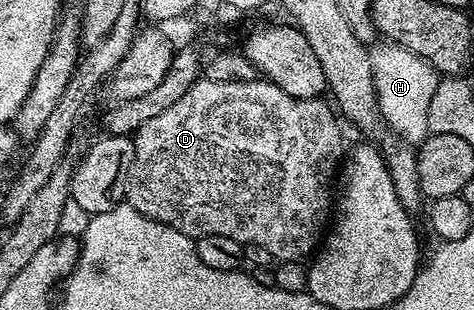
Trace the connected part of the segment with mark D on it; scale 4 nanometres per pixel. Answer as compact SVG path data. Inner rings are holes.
M198 80L188 89L186 96L182 96L182 100L170 104L166 108L166 112L154 116L154 120L146 120L142 124L142 128L136 130L133 144L134 162L126 183L127 202L134 208L138 208L138 212L142 216L158 220L193 240L202 236L230 236L230 240L238 240L243 246L265 245L270 255L281 262L299 262L307 259L321 245L322 239L329 229L330 215L334 210L332 185L335 182L337 185L338 171L341 169L342 159L346 154L344 134L340 131L341 119L338 117L337 111L327 101L325 101L326 103L324 101L323 97L295 98L282 92L282 88L278 88L267 80L255 82Z

